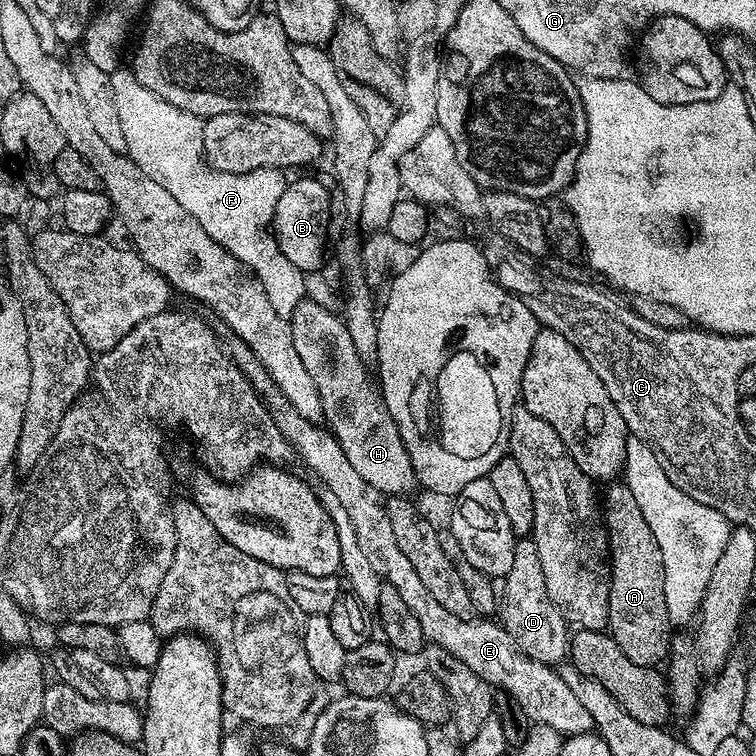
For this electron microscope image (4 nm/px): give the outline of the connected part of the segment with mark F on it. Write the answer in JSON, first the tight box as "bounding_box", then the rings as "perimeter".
{"bounding_box":[110,66,306,317],"perimeter":[[[121,66],[111,73],[110,86],[114,90],[114,110],[122,121],[128,159],[133,160],[151,180],[158,182],[158,186],[162,186],[162,190],[166,190],[166,194],[170,194],[170,198],[174,198],[174,202],[178,202],[178,206],[186,210],[186,214],[193,216],[198,226],[202,226],[202,230],[206,230],[206,234],[214,238],[214,242],[234,254],[238,262],[245,264],[255,274],[258,282],[262,282],[262,290],[266,290],[266,298],[270,298],[270,306],[274,306],[280,316],[291,317],[298,302],[305,300],[306,292],[300,281],[303,279],[292,273],[290,258],[286,258],[286,254],[282,254],[282,250],[276,245],[272,229],[278,198],[282,198],[284,193],[285,173],[279,168],[259,168],[242,174],[220,172],[208,163],[204,155],[204,120],[201,117],[186,110],[178,110],[178,106],[170,106],[170,102],[154,94],[154,90],[146,90],[146,86],[142,86],[142,82],[138,82],[138,78],[132,73],[131,67]]]}

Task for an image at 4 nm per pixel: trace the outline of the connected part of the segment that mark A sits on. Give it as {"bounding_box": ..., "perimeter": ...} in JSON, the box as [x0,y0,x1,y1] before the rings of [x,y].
{"bounding_box":[602,482,674,668],"perimeter":[[[612,482],[605,488],[608,489],[602,492],[602,523],[608,532],[608,556],[614,569],[607,631],[630,662],[655,668],[669,659],[674,639],[674,625],[666,610],[662,550],[658,550],[654,530],[646,523],[628,483]]]}

